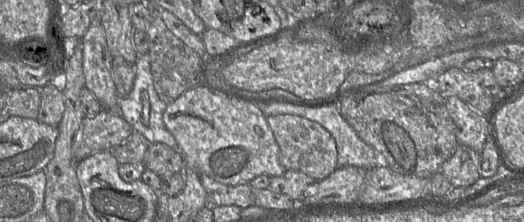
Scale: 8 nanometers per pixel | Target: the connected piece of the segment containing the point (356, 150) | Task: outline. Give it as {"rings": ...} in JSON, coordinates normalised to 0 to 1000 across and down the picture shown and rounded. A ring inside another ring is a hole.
{"rings":[[[515,464],[492,473],[496,495],[508,527],[527,518],[565,518],[588,541],[605,550],[618,572],[637,622],[645,689],[645,757],[656,748],[679,748],[698,766],[716,752],[740,748],[737,712],[712,671],[706,653],[697,644],[679,599],[676,577],[655,532],[647,500],[645,473],[628,473],[618,482],[574,482],[555,468]]]}

